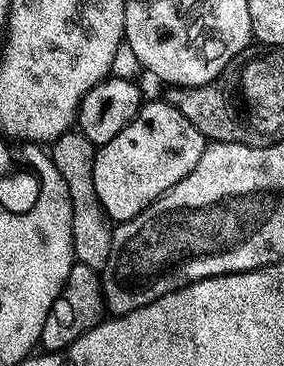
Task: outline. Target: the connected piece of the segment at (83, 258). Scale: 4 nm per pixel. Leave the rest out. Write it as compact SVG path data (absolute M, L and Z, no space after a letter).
M71 128L54 139L48 150L48 157L56 164L60 176L64 176L64 184L68 184L68 196L72 204L72 244L75 259L88 264L88 268L101 272L108 264L108 256L112 252L114 231L110 217L100 204L100 196L96 196L96 184L92 180L95 153L95 146L77 129Z

